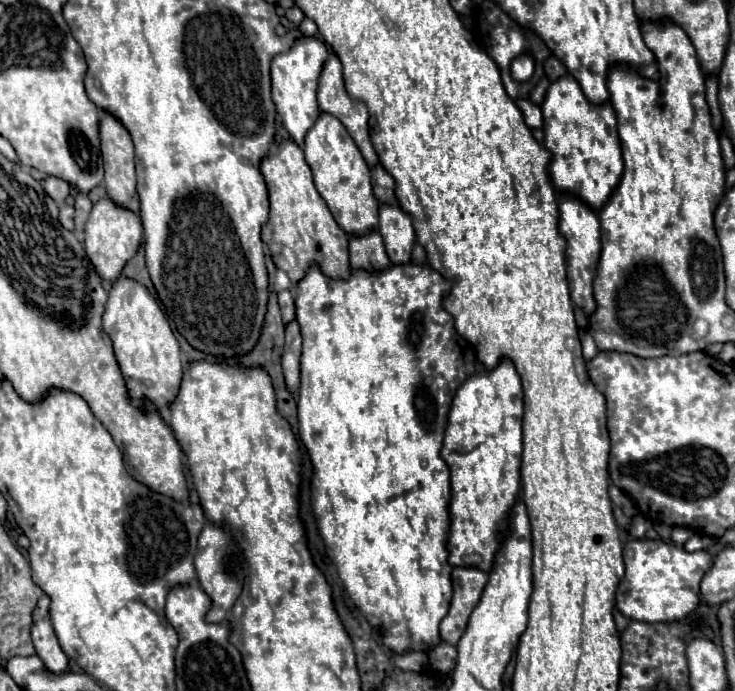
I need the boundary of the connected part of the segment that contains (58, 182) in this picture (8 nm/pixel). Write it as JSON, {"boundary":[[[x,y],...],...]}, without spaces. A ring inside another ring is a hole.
{"boundary":[[[46,177],[44,179],[44,191],[58,203],[62,205],[64,199],[70,195],[70,185],[64,179],[58,177]]]}

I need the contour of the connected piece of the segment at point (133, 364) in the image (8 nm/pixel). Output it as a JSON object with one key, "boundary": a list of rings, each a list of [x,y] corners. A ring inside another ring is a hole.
{"boundary":[[[124,275],[112,281],[104,311],[104,331],[114,343],[114,353],[124,373],[132,403],[140,405],[140,399],[146,397],[158,409],[166,407],[170,395],[174,395],[174,387],[178,387],[182,379],[182,353],[166,315],[142,283]]]}

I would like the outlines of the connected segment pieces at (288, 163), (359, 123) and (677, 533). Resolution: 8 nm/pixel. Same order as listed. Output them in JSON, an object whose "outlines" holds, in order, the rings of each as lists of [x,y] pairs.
{"outlines":[[[[294,139],[282,141],[274,155],[266,155],[260,161],[260,173],[266,181],[270,199],[270,215],[262,225],[262,241],[268,247],[274,265],[286,271],[292,283],[302,279],[310,263],[318,263],[326,275],[348,275],[348,235],[338,227],[326,201],[316,191],[302,147]]],[[[330,53],[328,59],[324,61],[324,67],[322,67],[322,73],[320,73],[320,79],[318,79],[318,105],[322,111],[338,117],[342,121],[342,125],[346,127],[346,131],[350,133],[350,137],[354,139],[354,143],[358,145],[362,157],[366,159],[366,163],[370,167],[374,167],[374,163],[378,163],[378,157],[376,157],[376,151],[372,147],[372,141],[370,141],[370,133],[368,133],[368,109],[364,103],[360,101],[354,101],[346,89],[344,89],[344,81],[342,81],[342,63],[340,59],[336,57],[336,53]]],[[[674,527],[672,533],[670,533],[670,537],[672,537],[672,541],[674,541],[676,545],[686,543],[692,535],[694,535],[694,531],[690,531],[690,529],[686,529],[686,527]]]]}

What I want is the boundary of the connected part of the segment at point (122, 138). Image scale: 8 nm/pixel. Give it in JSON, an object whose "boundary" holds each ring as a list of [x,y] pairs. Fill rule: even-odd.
{"boundary":[[[104,111],[100,117],[100,151],[104,159],[104,181],[108,197],[126,209],[134,209],[134,145],[126,127],[108,111]]]}

